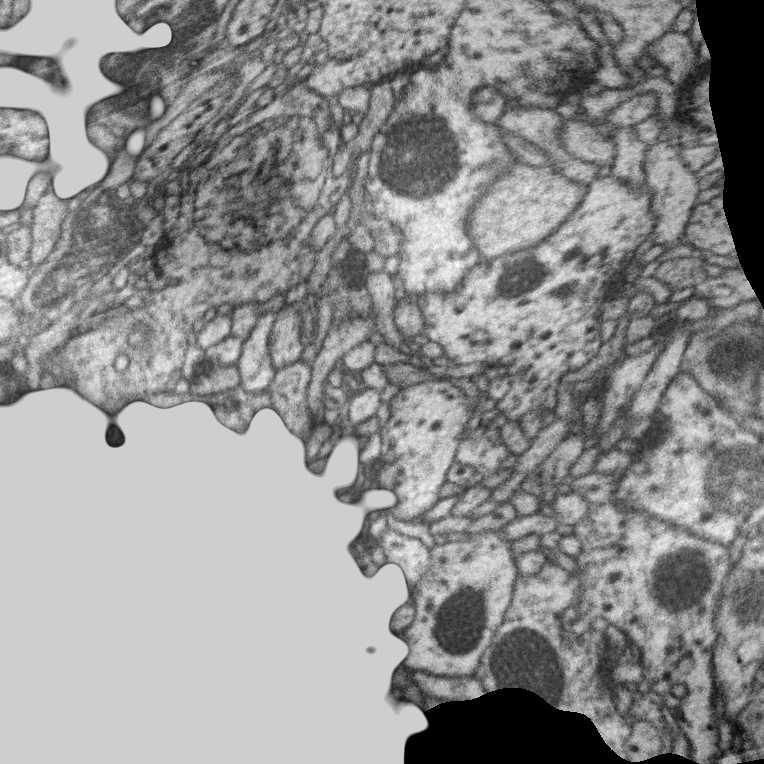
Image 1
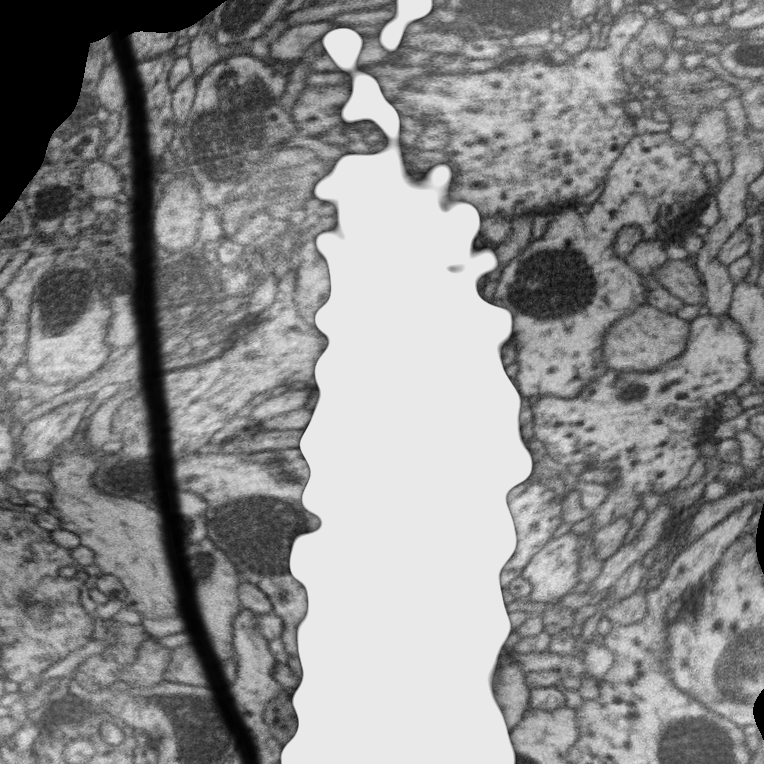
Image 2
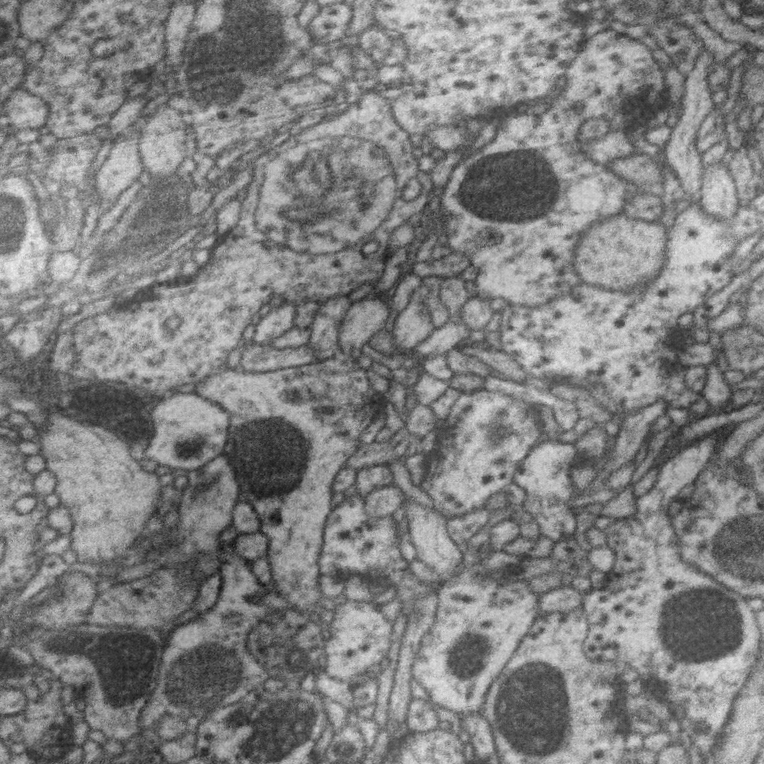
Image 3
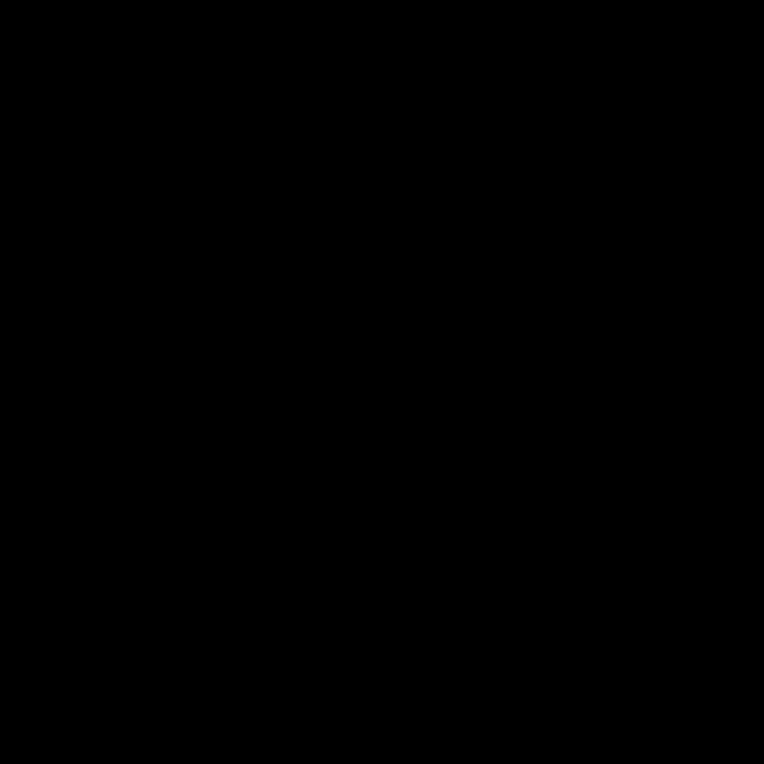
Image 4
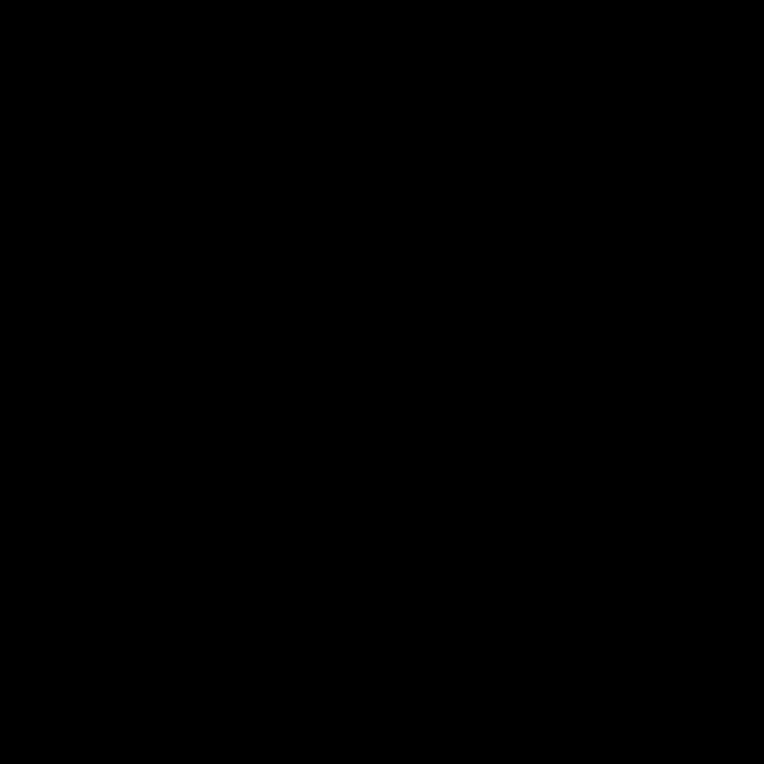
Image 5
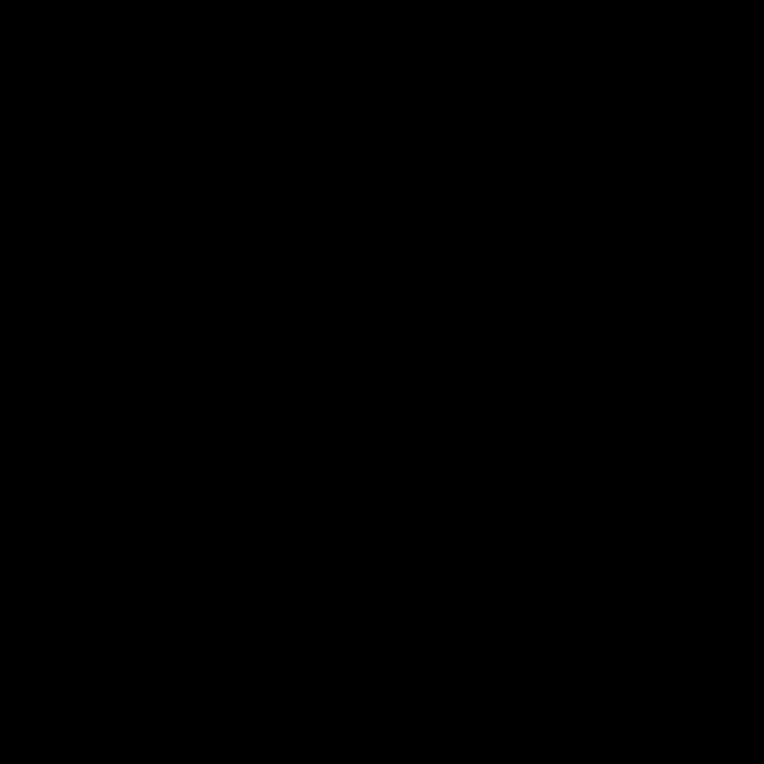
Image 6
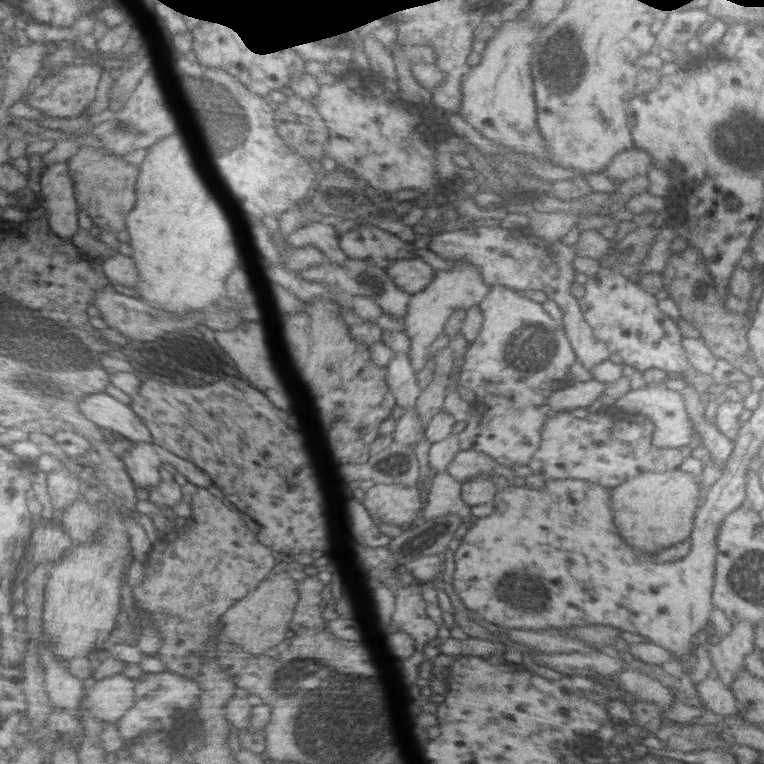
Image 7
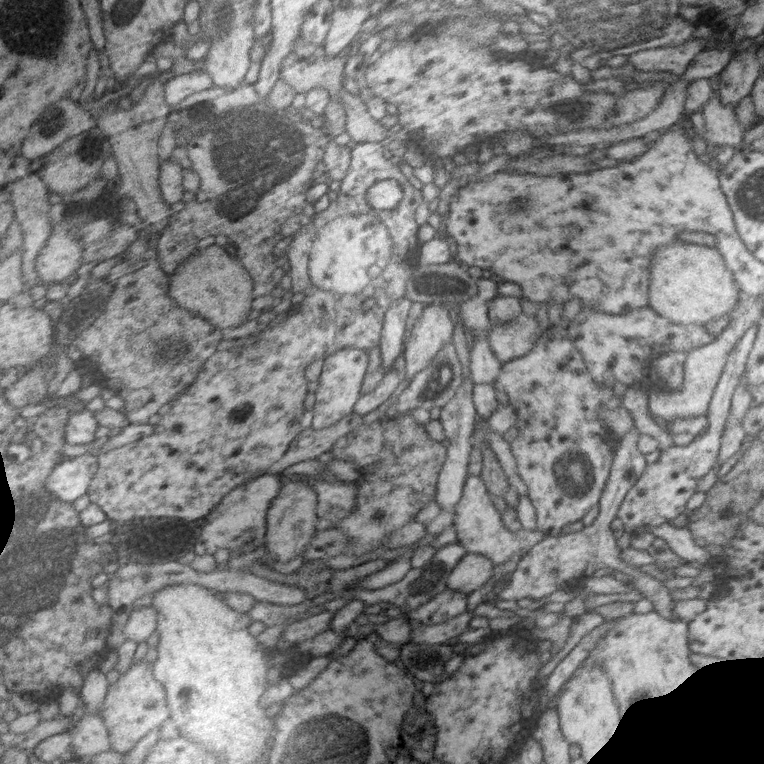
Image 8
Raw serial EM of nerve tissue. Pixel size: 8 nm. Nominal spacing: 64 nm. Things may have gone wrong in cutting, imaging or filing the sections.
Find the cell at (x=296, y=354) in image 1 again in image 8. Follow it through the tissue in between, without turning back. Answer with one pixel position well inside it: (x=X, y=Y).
(x=435, y=327)

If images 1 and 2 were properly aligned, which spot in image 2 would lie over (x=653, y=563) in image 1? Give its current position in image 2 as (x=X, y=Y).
(x=667, y=731)

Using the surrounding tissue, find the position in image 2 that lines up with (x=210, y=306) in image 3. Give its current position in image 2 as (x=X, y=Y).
(x=204, y=390)

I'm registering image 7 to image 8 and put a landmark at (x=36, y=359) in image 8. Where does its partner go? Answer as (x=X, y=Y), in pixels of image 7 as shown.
(x=100, y=574)

